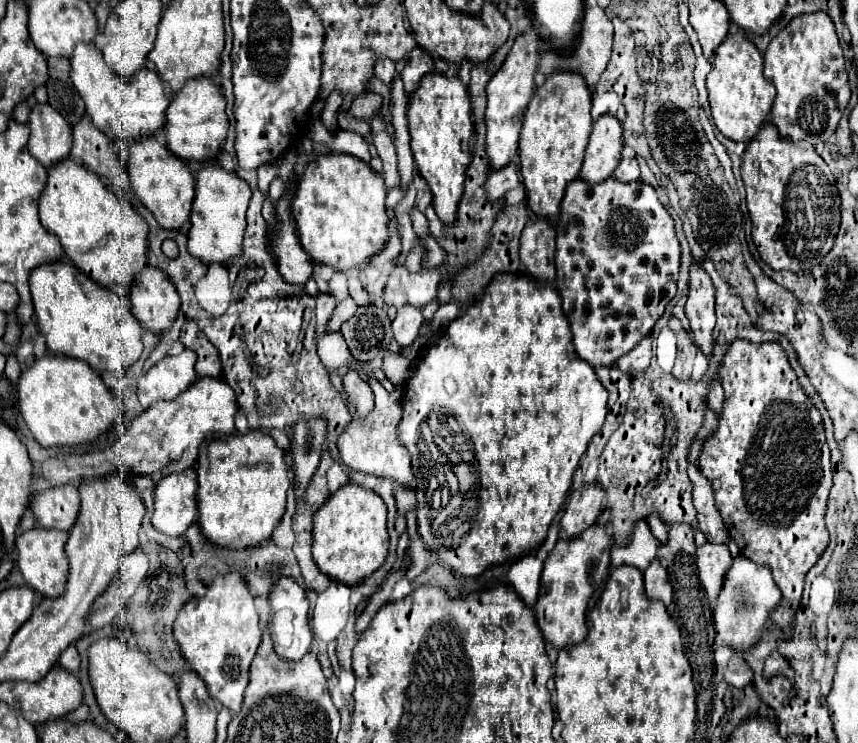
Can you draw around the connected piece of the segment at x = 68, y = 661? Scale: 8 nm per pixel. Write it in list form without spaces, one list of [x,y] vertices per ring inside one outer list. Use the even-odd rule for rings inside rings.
[[[71,645],[71,649],[67,649],[65,653],[61,653],[61,657],[59,657],[59,665],[65,667],[67,671],[71,671],[71,673],[77,673],[79,663],[81,663],[81,659],[79,659],[79,655],[77,655],[75,645]]]

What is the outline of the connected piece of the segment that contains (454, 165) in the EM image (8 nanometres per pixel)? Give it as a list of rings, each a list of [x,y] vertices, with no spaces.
[[[437,71],[427,73],[411,95],[407,121],[411,133],[411,151],[417,169],[433,193],[433,207],[437,217],[449,225],[455,221],[457,203],[463,195],[465,171],[471,161],[469,139],[473,133],[473,123],[467,87],[457,75],[447,77]]]

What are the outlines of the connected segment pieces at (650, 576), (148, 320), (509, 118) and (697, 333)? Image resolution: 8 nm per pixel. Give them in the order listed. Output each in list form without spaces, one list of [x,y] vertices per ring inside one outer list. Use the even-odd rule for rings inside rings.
[[[655,559],[643,571],[643,579],[645,579],[645,593],[647,593],[649,599],[663,601],[665,605],[673,603],[673,585],[669,581],[665,567],[659,563],[659,559]]]
[[[147,265],[135,277],[131,285],[131,309],[145,329],[155,333],[171,329],[179,305],[177,289],[169,279],[165,279],[163,271],[157,271],[157,267]]]
[[[529,29],[527,33],[521,33],[515,39],[501,69],[493,75],[493,79],[487,85],[487,111],[485,111],[487,145],[485,145],[485,153],[489,159],[491,171],[497,171],[499,167],[505,167],[507,163],[511,163],[511,159],[517,153],[521,119],[523,119],[525,107],[535,91],[533,75],[537,69],[537,47],[539,47],[539,37],[533,29]]]
[[[693,261],[689,269],[689,295],[685,303],[685,315],[691,323],[693,341],[703,349],[703,353],[711,355],[711,331],[715,327],[715,287],[709,275],[703,271],[701,263]]]

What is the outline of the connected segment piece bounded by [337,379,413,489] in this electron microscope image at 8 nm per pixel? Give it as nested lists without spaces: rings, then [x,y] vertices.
[[[371,379],[369,385],[375,393],[375,409],[369,417],[353,419],[345,427],[345,431],[341,433],[341,437],[337,441],[337,449],[341,453],[341,459],[347,467],[351,467],[355,471],[365,471],[365,473],[371,473],[377,477],[385,477],[397,485],[411,489],[411,485],[413,485],[411,457],[409,457],[407,449],[401,447],[395,439],[395,427],[401,419],[401,397],[403,397],[403,393],[401,391],[387,393],[377,379]]]

